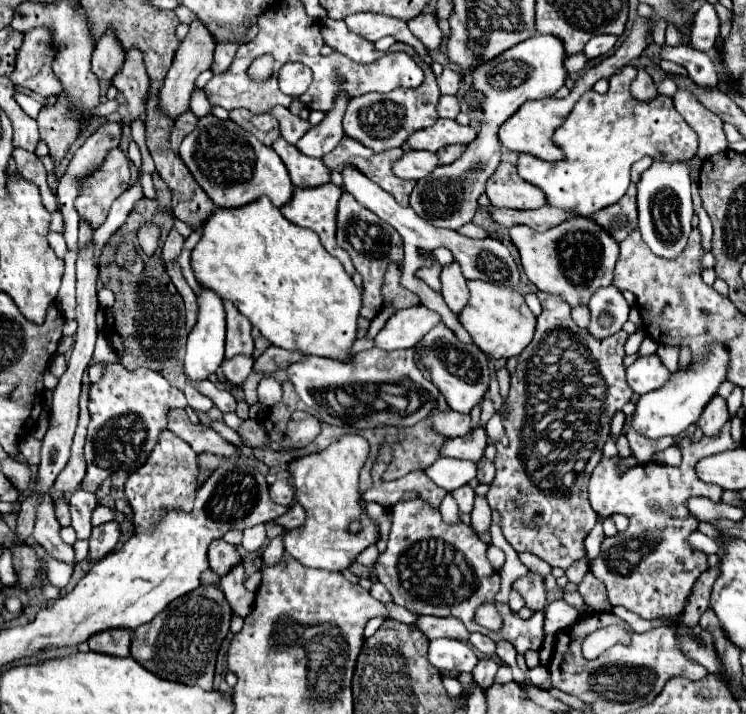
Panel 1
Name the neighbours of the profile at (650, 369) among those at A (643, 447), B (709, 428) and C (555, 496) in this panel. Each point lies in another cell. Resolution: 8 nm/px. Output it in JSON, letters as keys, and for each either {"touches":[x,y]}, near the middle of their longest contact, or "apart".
{"A":"apart","B":"apart","C":{"touches":[627,381]}}

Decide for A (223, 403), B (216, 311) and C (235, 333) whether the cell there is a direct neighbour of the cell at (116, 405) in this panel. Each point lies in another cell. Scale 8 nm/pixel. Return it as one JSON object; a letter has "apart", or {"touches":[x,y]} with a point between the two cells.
{"A":"apart","B":{"touches":[185,397]},"C":"apart"}

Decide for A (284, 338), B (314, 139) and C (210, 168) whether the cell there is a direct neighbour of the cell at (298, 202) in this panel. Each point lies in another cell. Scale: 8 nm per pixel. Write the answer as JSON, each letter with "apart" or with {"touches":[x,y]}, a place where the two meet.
{"A":{"touches":[319,241]},"B":"apart","C":{"touches":[289,198]}}

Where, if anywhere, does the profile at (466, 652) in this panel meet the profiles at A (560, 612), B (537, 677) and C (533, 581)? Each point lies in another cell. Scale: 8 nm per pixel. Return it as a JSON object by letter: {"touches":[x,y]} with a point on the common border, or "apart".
{"A":"apart","B":"apart","C":"apart"}

